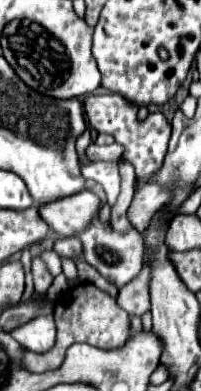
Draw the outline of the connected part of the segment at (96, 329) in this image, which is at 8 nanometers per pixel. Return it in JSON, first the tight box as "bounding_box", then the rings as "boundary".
{"bounding_box":[23,283,129,373],"boundary":[[[87,283],[87,287],[75,285],[61,299],[57,299],[55,323],[57,323],[57,341],[51,351],[47,351],[43,355],[25,351],[23,363],[27,363],[25,367],[31,369],[33,373],[43,373],[43,371],[61,367],[61,363],[65,359],[65,351],[73,343],[87,343],[87,345],[111,351],[111,349],[123,347],[123,341],[127,341],[127,337],[129,337],[129,315],[115,303],[113,297],[109,297],[105,291],[101,291],[89,283]]]}

